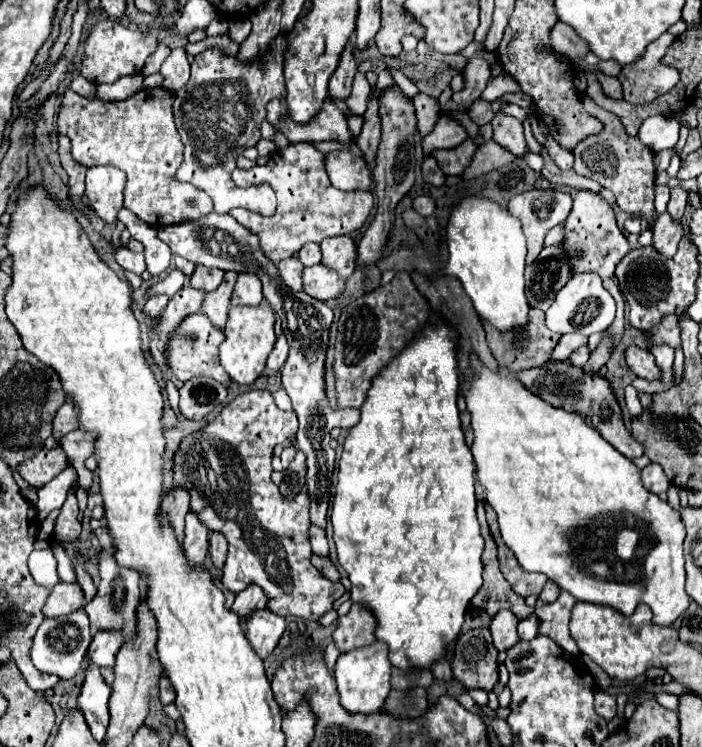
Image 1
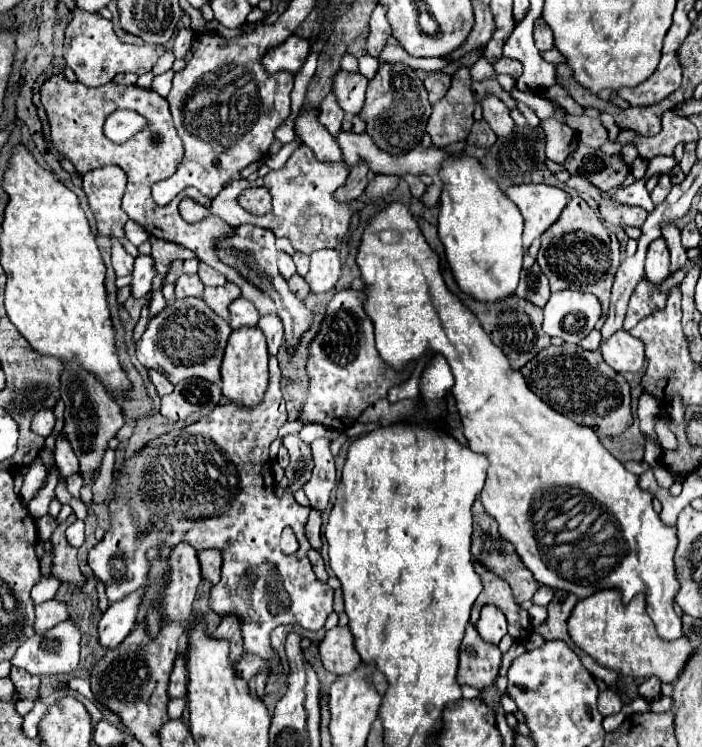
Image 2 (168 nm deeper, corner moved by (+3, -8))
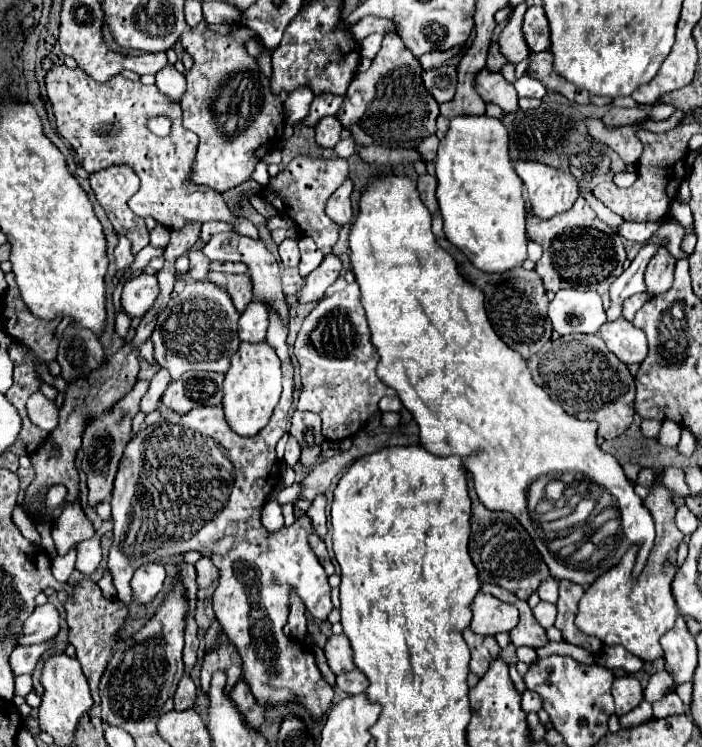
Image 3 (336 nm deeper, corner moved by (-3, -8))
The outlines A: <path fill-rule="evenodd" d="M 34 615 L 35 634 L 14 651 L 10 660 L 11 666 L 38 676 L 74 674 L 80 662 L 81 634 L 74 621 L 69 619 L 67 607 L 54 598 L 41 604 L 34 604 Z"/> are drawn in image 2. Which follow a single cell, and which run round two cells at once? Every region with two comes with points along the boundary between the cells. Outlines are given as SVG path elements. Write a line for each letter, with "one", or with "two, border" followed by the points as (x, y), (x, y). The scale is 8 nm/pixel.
A: two, border (68, 620), (62, 620), (43, 633), (35, 634)

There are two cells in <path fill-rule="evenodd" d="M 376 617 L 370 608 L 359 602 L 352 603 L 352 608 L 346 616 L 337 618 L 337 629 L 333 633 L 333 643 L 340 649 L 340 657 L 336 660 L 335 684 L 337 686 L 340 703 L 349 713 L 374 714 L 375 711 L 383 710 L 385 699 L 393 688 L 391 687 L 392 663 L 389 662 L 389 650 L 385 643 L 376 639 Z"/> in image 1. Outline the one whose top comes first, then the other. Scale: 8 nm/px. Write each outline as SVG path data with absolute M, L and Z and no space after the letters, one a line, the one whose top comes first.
M359 602L352 603L346 616L337 618L337 629L333 633L333 643L341 653L372 645L376 639L376 617L370 608Z
M381 641L341 653L336 660L333 674L335 674L335 684L342 707L353 714L374 714L375 711L383 710L385 699L393 690L391 687L392 671L389 650Z

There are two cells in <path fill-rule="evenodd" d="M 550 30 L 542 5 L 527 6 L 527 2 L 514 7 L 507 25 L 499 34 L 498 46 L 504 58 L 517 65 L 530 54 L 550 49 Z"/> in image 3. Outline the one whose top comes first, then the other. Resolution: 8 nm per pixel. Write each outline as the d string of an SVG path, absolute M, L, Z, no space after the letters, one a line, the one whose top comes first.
M527 2L520 3L514 7L507 25L499 34L498 46L504 58L508 58L510 63L517 65L523 59L530 58L531 50L525 41L522 31Z
M542 5L528 6L522 31L531 54L541 53L550 49L549 22Z

